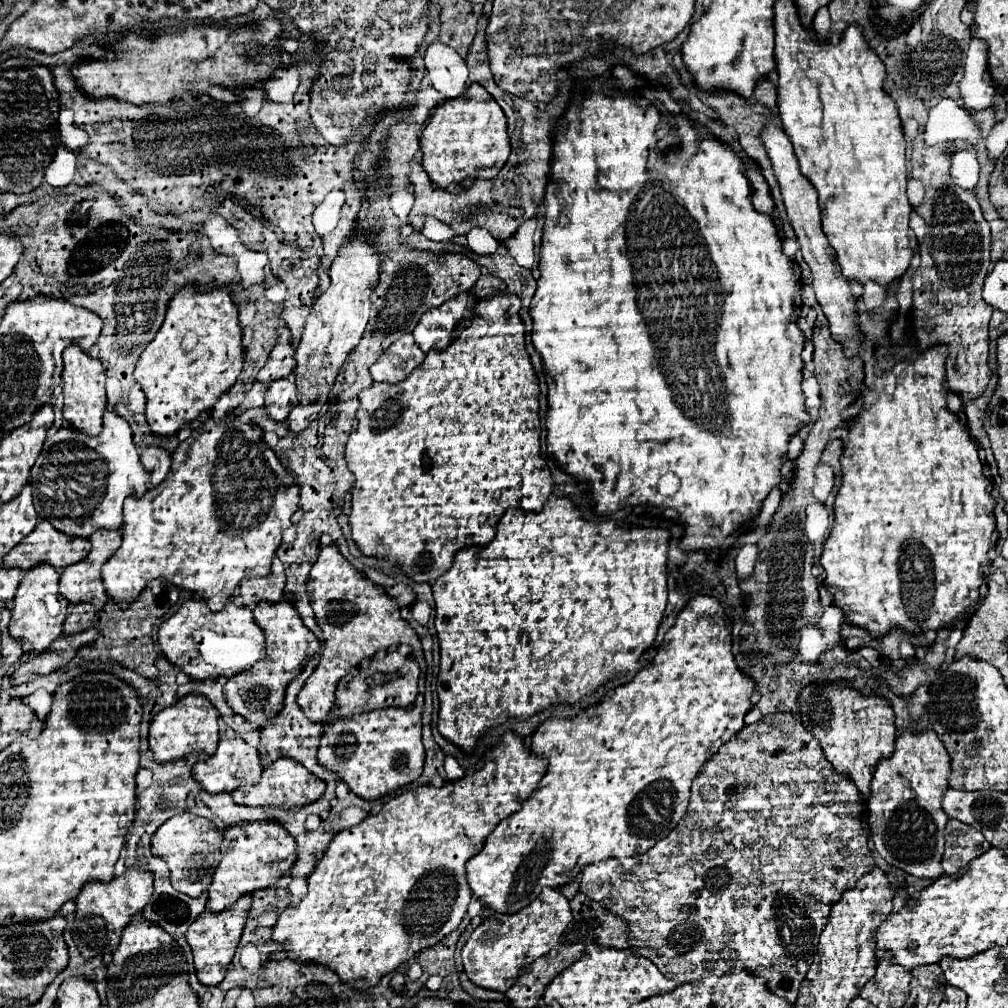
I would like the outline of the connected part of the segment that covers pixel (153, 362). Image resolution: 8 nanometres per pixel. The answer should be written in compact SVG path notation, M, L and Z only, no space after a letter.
M187 283L181 287L181 291L177 291L177 295L173 295L169 301L161 329L145 347L135 367L135 379L147 397L145 417L151 431L155 435L173 435L181 429L183 423L197 419L201 411L211 411L221 393L229 391L237 381L243 369L243 351L243 329L239 325L237 305L231 299L231 289L203 289L197 283Z

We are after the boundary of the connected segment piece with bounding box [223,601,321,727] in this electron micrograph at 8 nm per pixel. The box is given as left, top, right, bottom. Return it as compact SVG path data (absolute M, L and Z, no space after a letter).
M291 601L281 603L257 603L255 621L265 631L265 657L257 661L251 669L241 671L233 675L223 691L227 697L227 703L231 709L251 723L257 723L257 727L265 727L277 711L281 711L285 685L289 685L305 667L307 659L311 659L319 651L319 639L305 627L299 611Z

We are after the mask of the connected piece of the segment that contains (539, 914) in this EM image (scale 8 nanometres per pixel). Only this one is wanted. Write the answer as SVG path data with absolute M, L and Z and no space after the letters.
M545 887L535 901L517 913L485 917L461 949L467 977L479 987L505 993L527 965L557 947L559 937L571 919L573 913L567 897L551 887Z

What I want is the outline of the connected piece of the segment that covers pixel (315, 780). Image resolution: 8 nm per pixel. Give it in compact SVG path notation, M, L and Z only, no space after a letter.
M281 757L275 763L271 763L269 767L263 769L263 777L257 785L249 785L249 787L239 787L235 789L233 801L241 803L241 805L281 805L281 807L299 807L305 803L311 803L315 799L319 799L325 793L325 781L319 779L317 775L309 773L299 761L291 759L291 757Z

